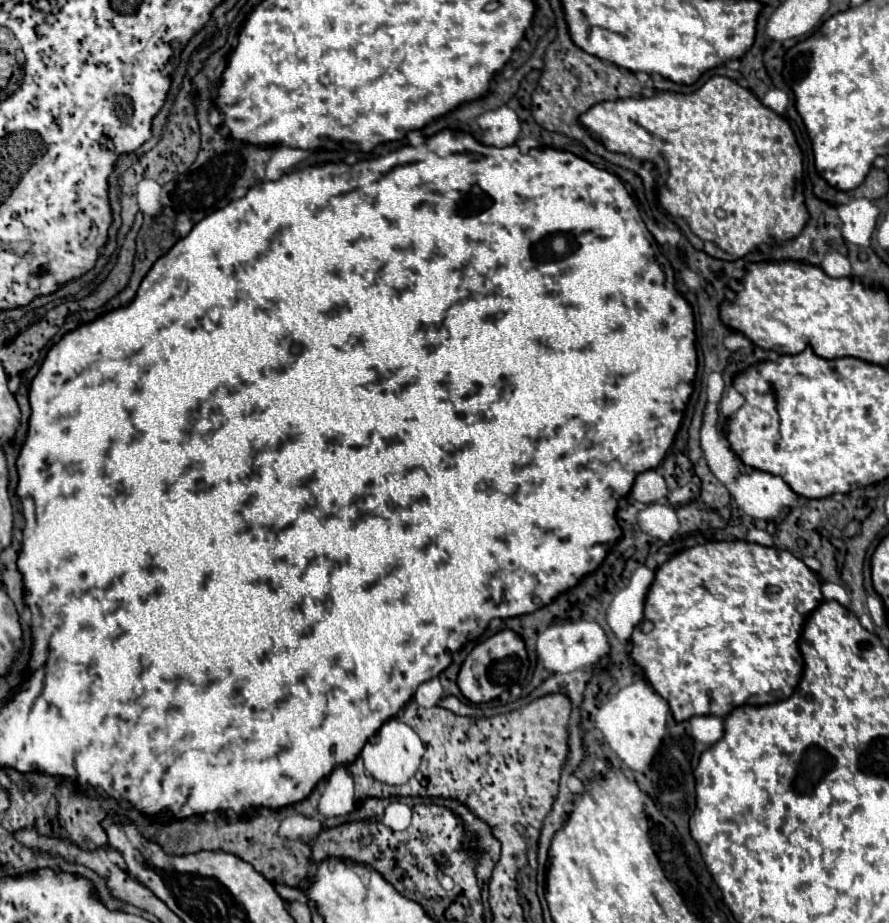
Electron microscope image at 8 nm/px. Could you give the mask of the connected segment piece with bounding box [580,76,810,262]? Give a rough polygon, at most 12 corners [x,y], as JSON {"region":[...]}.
{"region":[[712,76],[580,122],[734,262],[810,218],[790,124]]}

